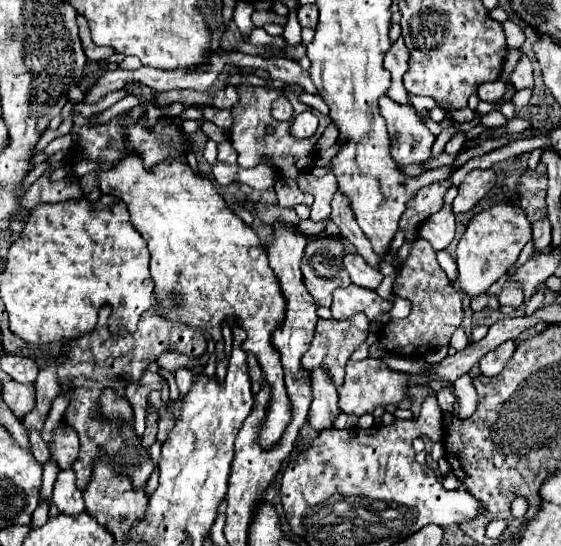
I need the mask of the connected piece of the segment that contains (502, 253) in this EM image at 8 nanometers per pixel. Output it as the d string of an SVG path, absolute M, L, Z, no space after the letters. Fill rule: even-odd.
M499 203L493 205L491 209L481 211L469 221L455 249L455 261L459 267L457 287L467 297L483 295L497 279L501 279L509 271L509 267L517 261L521 249L529 239L531 239L531 223L527 221L525 211L521 211L517 205Z

